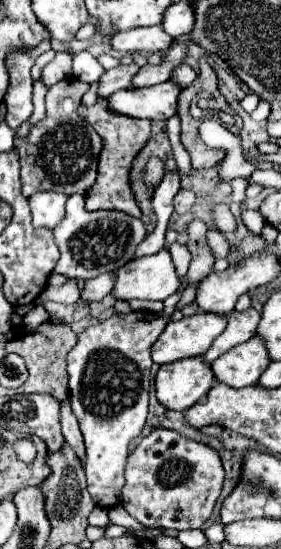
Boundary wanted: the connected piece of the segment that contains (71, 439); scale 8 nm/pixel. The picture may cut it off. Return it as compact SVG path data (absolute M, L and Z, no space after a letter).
M69 400L61 404L61 430L65 436L65 442L73 448L73 452L79 456L79 460L85 460L85 444L83 444L83 436L79 430L79 424L71 412Z

